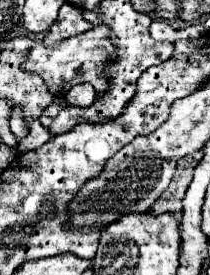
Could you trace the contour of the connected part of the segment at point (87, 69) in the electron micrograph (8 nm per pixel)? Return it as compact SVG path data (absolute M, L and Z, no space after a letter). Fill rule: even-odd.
M98 25L98 27L92 27L90 31L84 31L82 35L62 39L62 43L54 43L54 47L36 43L30 49L28 59L22 63L22 69L38 73L46 81L50 93L54 93L56 97L64 97L78 83L92 83L94 89L102 93L106 91L106 87L110 87L106 67L110 67L114 53L116 53L116 47L110 45L110 27Z

